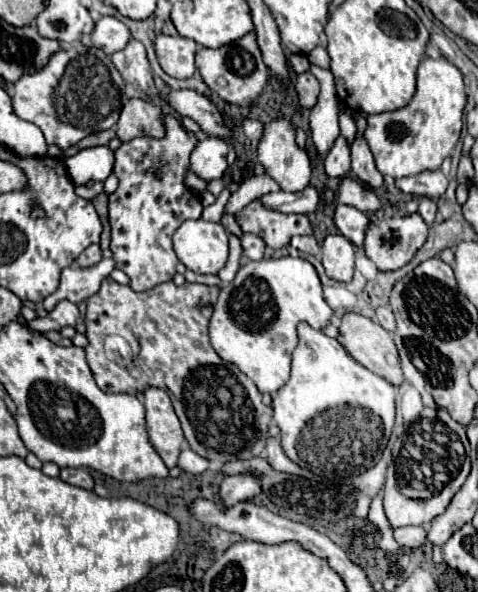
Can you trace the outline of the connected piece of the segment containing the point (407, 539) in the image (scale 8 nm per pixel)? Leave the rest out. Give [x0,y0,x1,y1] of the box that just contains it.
[395,527,427,549]

